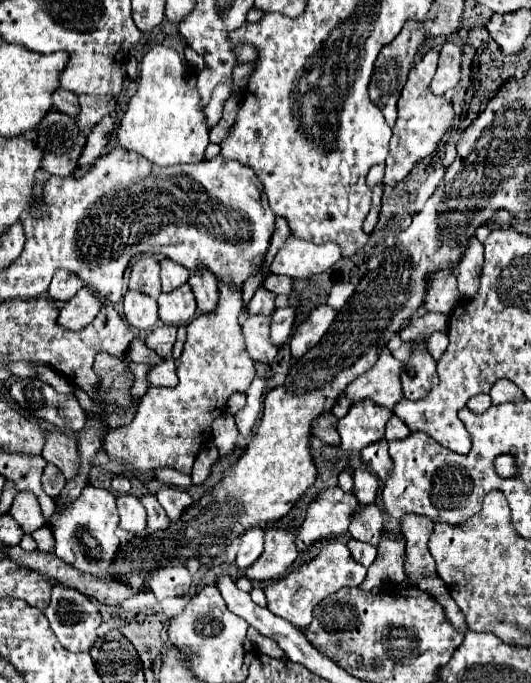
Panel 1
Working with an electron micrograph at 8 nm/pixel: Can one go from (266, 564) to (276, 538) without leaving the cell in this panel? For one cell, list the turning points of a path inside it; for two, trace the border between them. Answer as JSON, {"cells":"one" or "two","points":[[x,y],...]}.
{"cells":"one","points":[[272,566],[280,549]]}

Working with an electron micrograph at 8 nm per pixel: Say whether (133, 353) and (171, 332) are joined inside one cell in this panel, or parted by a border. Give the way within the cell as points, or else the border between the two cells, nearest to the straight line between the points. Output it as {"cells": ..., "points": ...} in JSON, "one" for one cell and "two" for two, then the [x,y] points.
{"cells":"two","points":[[144,337],[144,342],[147,344],[147,347],[149,347],[149,349],[152,349],[155,353],[157,353],[159,357],[162,357],[162,359]]}

